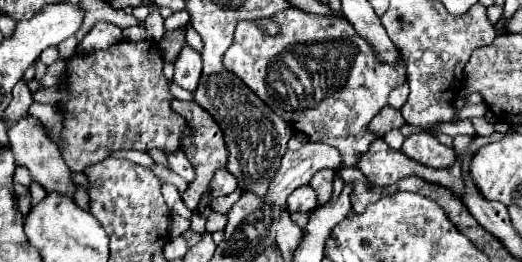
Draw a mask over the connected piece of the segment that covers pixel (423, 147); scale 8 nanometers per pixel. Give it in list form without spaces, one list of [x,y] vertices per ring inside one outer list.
[[[414,133],[414,135],[406,137],[400,151],[406,153],[406,157],[410,157],[426,167],[434,167],[434,169],[446,169],[446,167],[450,167],[450,163],[456,161],[454,149],[442,145],[430,133]]]

